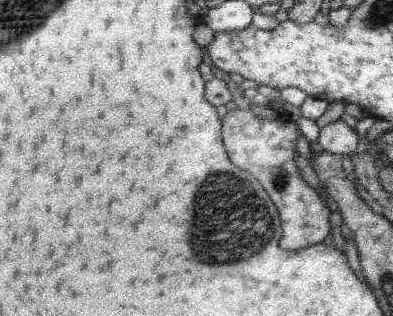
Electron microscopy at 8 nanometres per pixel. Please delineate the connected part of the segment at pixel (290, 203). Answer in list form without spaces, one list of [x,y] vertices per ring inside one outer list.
[[[235,108],[222,117],[222,140],[226,140],[228,157],[238,168],[246,169],[258,180],[258,184],[262,184],[280,218],[282,236],[278,246],[286,250],[298,250],[328,241],[331,233],[328,207],[304,182],[294,163],[294,143],[299,133],[298,125],[290,118],[266,120],[254,116],[249,108]]]

